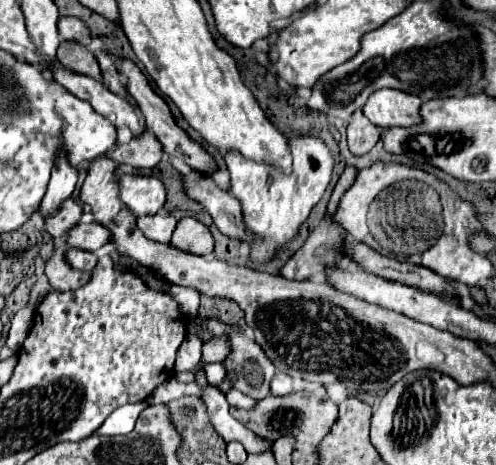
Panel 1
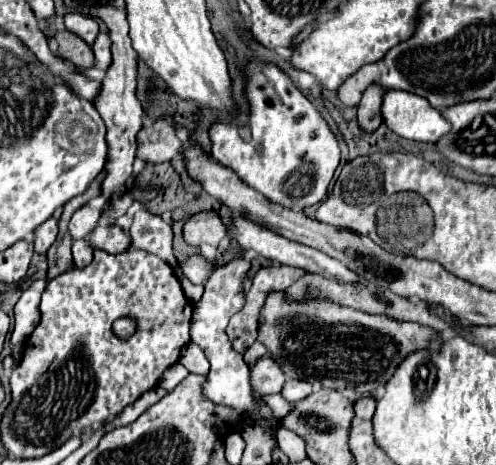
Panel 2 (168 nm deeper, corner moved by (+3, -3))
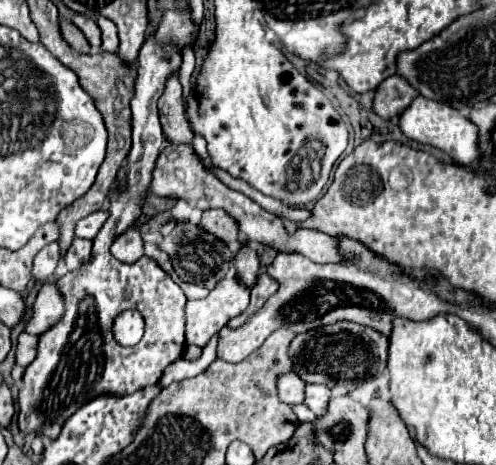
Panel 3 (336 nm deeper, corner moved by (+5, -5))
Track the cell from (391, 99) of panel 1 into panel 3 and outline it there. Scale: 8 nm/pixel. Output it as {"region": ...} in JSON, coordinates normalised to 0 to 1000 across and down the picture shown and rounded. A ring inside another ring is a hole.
{"region":[[[843,206],[806,245],[802,271],[815,284],[815,292],[823,292],[827,301],[887,318],[895,331],[903,331],[923,353],[948,353],[948,357],[968,361],[968,340],[964,340],[964,318],[960,318],[960,280],[956,280],[956,267],[944,258],[950,237],[952,228],[935,237],[915,237],[907,228],[891,228],[887,219]]]}

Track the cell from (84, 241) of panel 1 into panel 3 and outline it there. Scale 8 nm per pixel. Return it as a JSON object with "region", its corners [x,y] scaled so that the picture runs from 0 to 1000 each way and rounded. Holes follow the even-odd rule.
{"region":[[[258,490],[250,503],[242,503],[226,529],[222,529],[222,542],[230,555],[254,563],[254,568],[266,568],[274,563],[290,538],[286,538],[286,508],[274,490]]]}

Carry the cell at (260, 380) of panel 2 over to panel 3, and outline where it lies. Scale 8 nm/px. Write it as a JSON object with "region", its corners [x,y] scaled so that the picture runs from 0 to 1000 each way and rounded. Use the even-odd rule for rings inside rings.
{"region":[[[577,800],[560,809],[560,856],[577,869],[605,869],[609,865],[609,847],[613,847],[613,822],[593,804],[593,800]]]}

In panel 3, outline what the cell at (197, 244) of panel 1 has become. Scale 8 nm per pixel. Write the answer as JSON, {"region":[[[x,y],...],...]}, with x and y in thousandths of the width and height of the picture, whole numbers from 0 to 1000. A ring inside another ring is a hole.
{"region":[[[415,452],[407,460],[403,490],[419,503],[431,503],[452,525],[480,516],[480,490],[472,486],[472,473],[452,452]]]}

